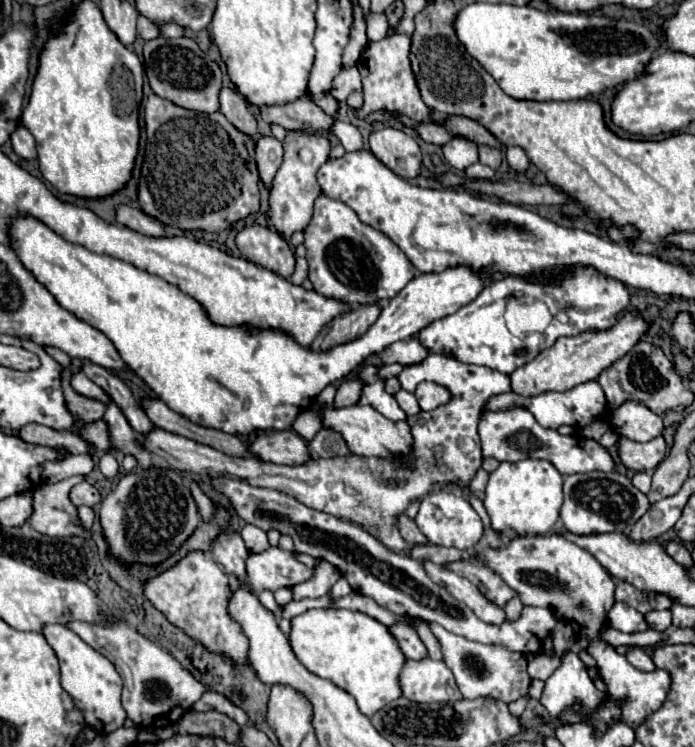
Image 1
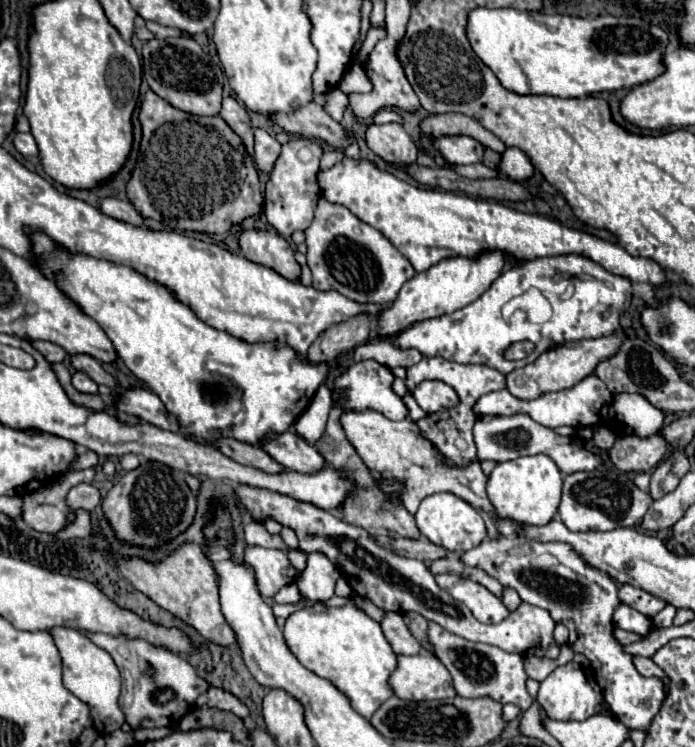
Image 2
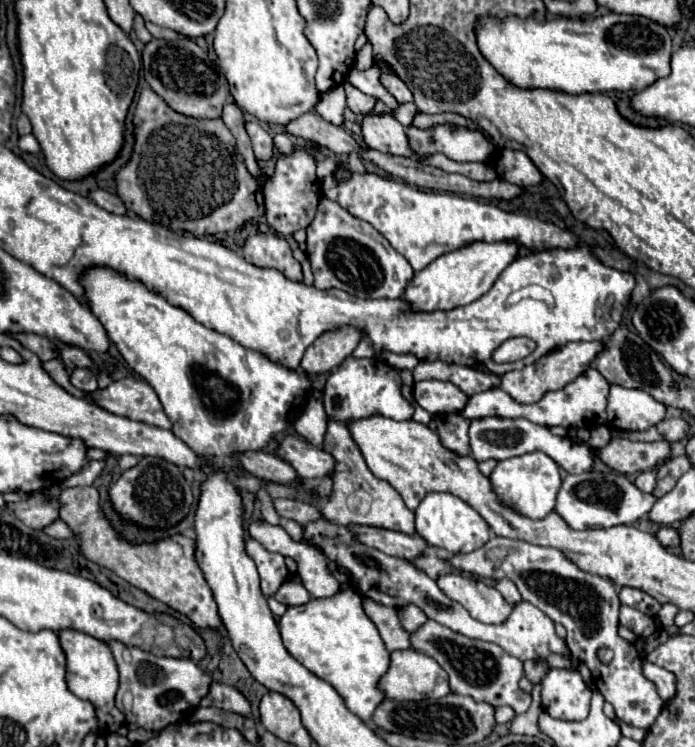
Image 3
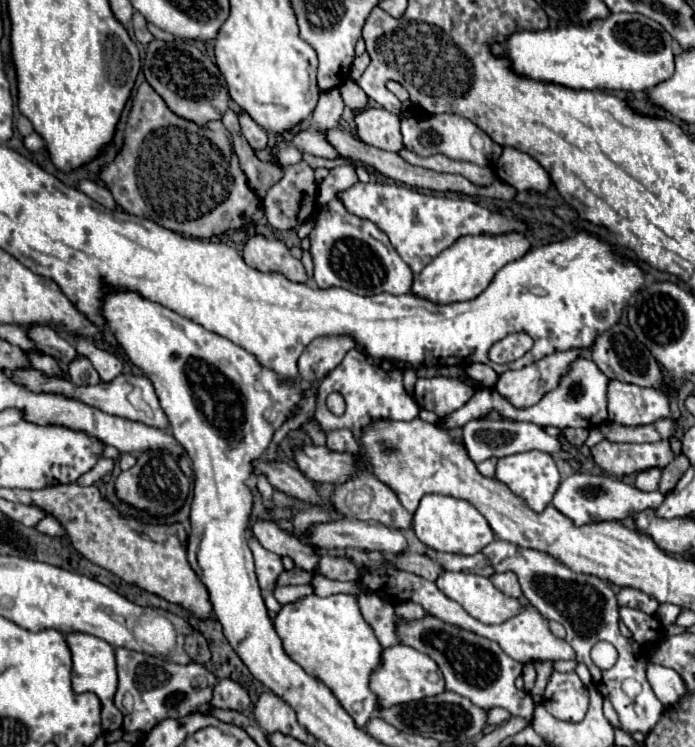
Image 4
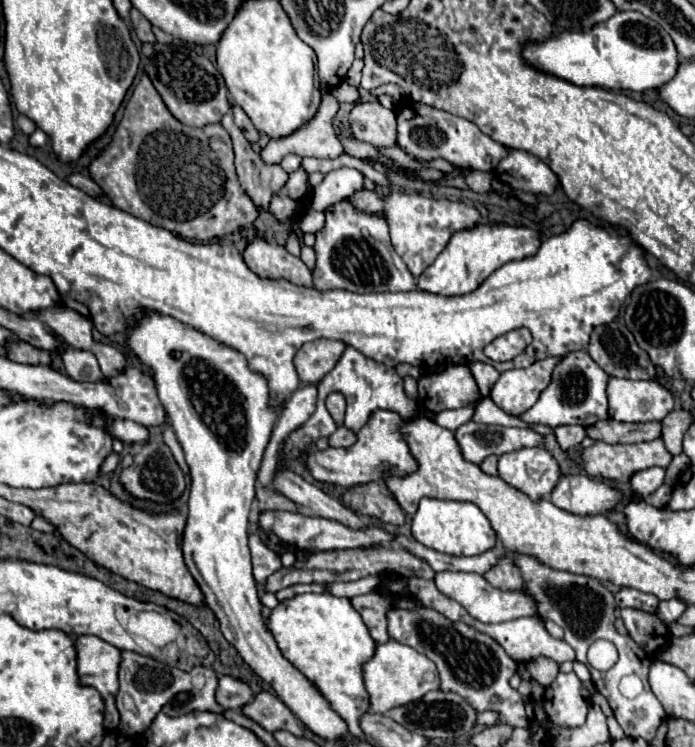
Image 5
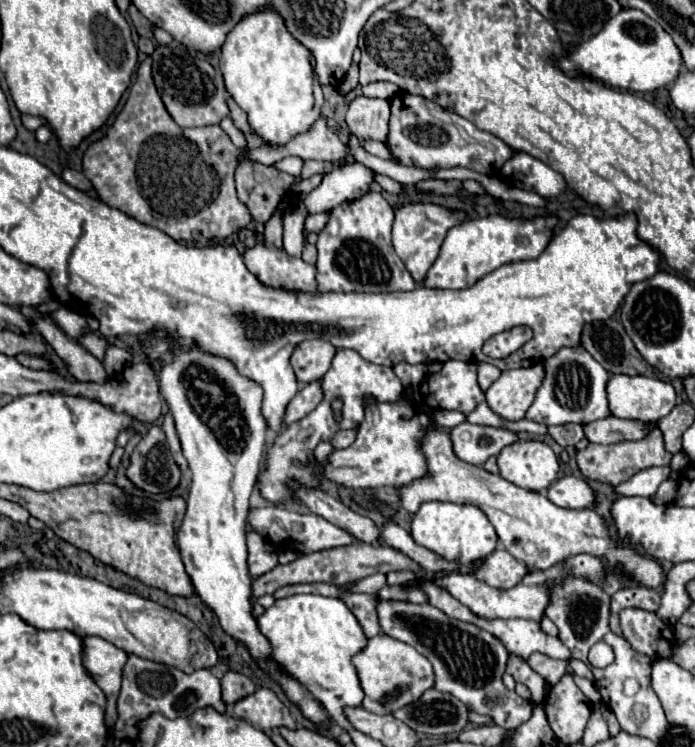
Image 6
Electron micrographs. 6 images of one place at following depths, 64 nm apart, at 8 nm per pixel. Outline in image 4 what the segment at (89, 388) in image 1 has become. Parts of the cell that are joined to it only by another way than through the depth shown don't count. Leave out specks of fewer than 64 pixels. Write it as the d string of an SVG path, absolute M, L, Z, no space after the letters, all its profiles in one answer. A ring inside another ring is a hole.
M80 354L68 364L68 378L74 384L98 384L100 382L100 376L94 370L92 362Z

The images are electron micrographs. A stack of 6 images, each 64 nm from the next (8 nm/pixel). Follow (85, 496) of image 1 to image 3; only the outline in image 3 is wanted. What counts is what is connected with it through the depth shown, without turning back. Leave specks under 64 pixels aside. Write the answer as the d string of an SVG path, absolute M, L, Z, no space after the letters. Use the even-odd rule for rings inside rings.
M94 486L86 488L64 488L58 498L60 518L72 528L72 532L80 540L82 554L112 570L132 586L144 590L152 598L168 604L180 614L188 616L196 626L212 626L214 630L222 630L220 616L216 612L216 602L212 600L212 590L208 588L204 574L196 568L196 560L192 560L194 540L182 534L174 534L170 538L160 538L146 544L130 544L126 542L110 524L110 520L102 514L98 504L98 490Z

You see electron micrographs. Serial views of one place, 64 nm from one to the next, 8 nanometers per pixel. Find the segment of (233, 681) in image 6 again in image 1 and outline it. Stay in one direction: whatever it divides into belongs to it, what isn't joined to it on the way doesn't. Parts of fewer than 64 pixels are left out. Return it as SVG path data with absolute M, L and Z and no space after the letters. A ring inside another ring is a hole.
M212 690L204 692L202 698L200 698L192 708L194 708L194 710L200 710L200 712L206 712L206 710L218 710L218 712L230 716L232 720L236 720L240 726L244 726L246 720L248 720L248 716L246 716L246 712L244 712L242 708L238 708L238 706L232 704L226 696L218 694L218 692L212 692Z

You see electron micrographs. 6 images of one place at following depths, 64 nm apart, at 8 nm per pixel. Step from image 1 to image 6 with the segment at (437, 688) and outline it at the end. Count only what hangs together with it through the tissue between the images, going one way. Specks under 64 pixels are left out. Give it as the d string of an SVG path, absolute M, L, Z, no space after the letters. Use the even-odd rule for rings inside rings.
M386 634L368 638L366 648L352 658L352 664L356 666L360 686L364 692L362 708L374 714L392 714L394 710L404 708L406 704L418 700L424 690L434 686L432 664L412 646L394 640Z

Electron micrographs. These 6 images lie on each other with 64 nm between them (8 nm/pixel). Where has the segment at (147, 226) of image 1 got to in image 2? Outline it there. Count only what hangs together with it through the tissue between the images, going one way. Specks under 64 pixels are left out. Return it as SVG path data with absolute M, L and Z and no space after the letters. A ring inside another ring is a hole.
M102 198L100 200L100 208L104 214L112 216L112 218L118 218L118 220L124 220L124 222L130 222L130 224L144 224L142 222L142 216L140 212L136 212L132 208L132 204L128 204L126 200L118 200L118 198Z

